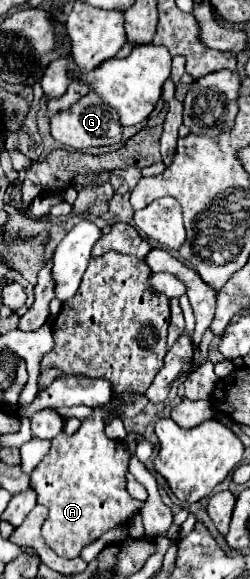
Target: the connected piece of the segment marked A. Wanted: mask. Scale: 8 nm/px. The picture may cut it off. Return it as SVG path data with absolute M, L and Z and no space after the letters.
M122 392L116 396L116 408L94 408L94 412L82 420L80 430L74 436L60 432L52 440L50 452L30 474L30 486L36 492L38 504L44 504L50 514L42 526L44 540L62 558L76 558L80 550L98 540L106 530L126 524L134 510L140 510L144 502L136 502L126 492L128 452L124 442L110 440L104 434L106 416L120 416L124 404L132 402L134 392Z

